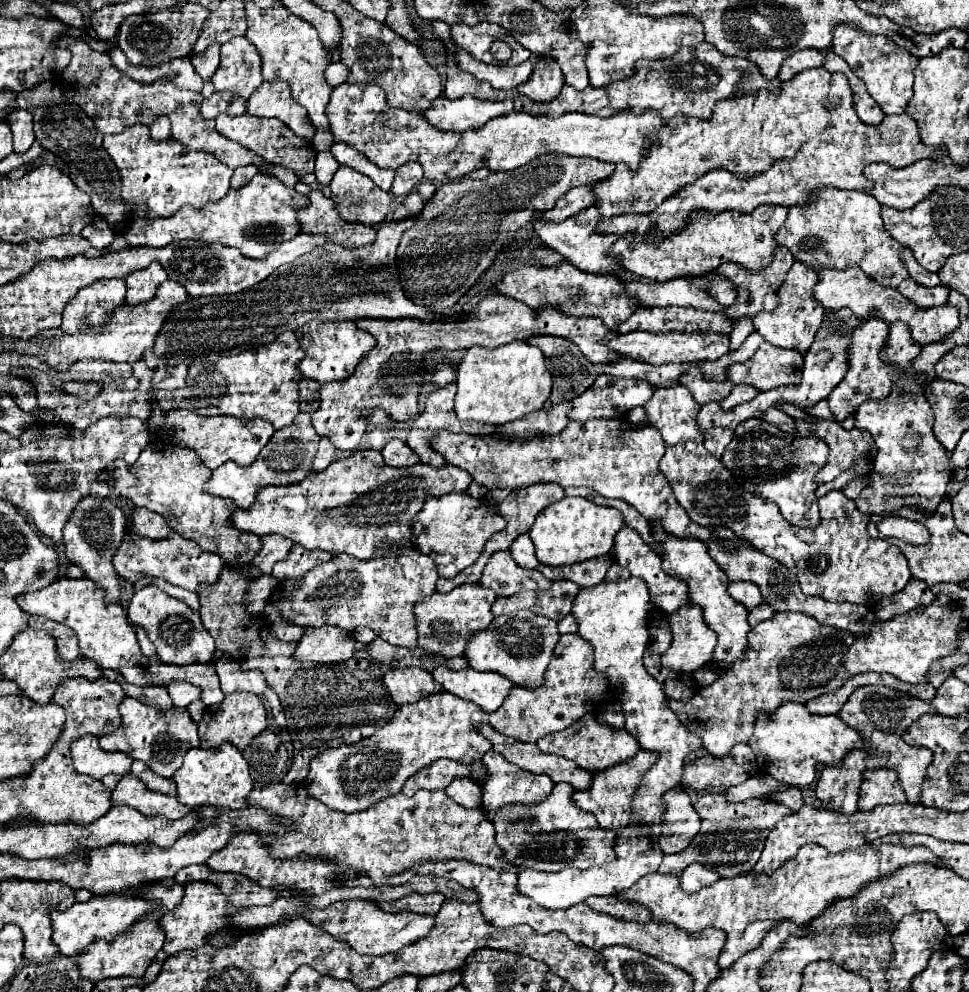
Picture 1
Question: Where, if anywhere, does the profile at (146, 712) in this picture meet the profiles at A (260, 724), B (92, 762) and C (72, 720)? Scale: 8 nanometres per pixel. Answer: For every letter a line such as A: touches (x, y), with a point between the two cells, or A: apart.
A: touches (198, 735)
B: touches (113, 751)
C: touches (120, 720)

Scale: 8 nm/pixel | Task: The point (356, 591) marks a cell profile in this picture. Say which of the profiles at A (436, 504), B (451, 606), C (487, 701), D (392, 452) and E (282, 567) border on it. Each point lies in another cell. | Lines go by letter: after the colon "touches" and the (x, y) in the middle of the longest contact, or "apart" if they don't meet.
A: touches (431, 558)
B: touches (414, 615)
C: apart
D: apart
E: touches (306, 572)

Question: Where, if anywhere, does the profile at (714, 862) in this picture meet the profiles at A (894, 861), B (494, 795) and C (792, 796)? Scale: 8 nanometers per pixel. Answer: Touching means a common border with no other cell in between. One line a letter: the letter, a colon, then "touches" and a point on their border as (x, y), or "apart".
A: touches (736, 876)
B: apart
C: touches (781, 803)

